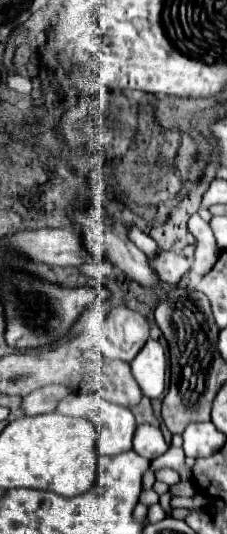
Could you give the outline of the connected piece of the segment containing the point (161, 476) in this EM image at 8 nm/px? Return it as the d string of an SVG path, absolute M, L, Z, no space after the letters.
M162 468L162 470L156 472L156 480L166 482L168 486L172 486L172 484L178 484L178 482L180 482L180 476L178 476L178 472L172 470L172 468Z

